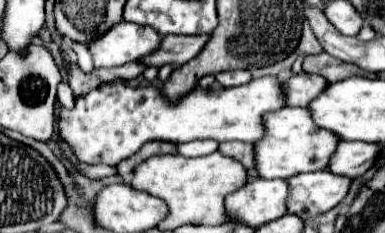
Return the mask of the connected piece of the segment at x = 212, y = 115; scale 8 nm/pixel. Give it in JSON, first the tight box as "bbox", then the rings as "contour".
{"bbox":[56,77,284,167],"contour":[[[260,77],[246,85],[222,89],[204,89],[198,85],[174,103],[156,83],[136,89],[128,83],[104,83],[86,95],[76,97],[72,109],[58,107],[56,135],[70,145],[78,161],[106,163],[114,167],[122,159],[134,155],[148,141],[186,143],[194,139],[214,139],[218,143],[254,143],[264,133],[262,115],[280,107],[284,107],[284,95],[282,81],[276,77]]]}

